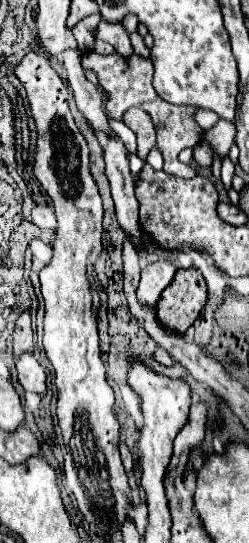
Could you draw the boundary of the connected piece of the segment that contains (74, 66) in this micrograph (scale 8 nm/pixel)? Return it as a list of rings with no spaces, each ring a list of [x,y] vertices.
[[[78,48],[64,50],[64,68],[68,72],[68,86],[74,92],[74,100],[78,104],[78,110],[84,114],[84,118],[100,132],[110,136],[112,130],[106,122],[106,116],[102,112],[102,94],[96,90],[94,84],[90,84],[82,72],[80,64],[82,52]]]

